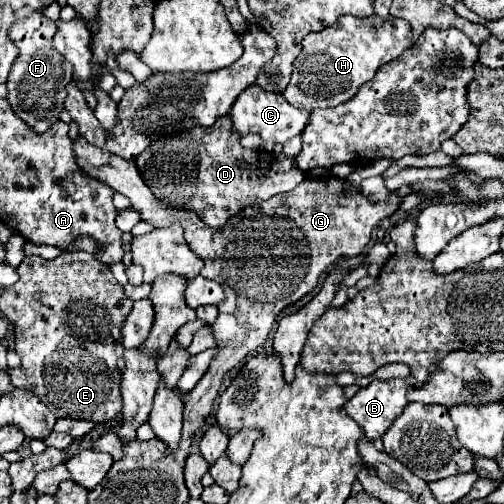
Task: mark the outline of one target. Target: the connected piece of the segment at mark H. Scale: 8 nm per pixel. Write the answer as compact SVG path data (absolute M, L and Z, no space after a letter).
M341 16L333 26L311 32L303 38L301 54L293 62L293 76L283 90L285 100L301 110L333 108L357 94L357 90L369 82L377 68L399 58L409 46L409 24L399 18L381 20L379 16L353 18Z

